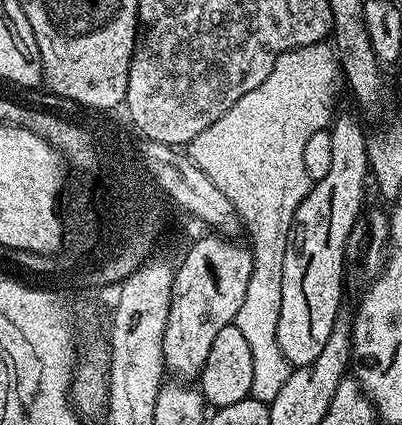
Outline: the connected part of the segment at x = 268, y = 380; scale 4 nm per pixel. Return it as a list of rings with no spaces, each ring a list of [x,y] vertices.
[[[328,42],[285,51],[277,58],[267,81],[263,81],[259,89],[251,89],[247,97],[239,97],[239,101],[235,101],[235,105],[231,105],[231,109],[227,109],[227,113],[215,121],[215,125],[207,125],[207,129],[203,129],[203,133],[199,133],[199,137],[187,145],[191,162],[234,203],[244,223],[244,230],[248,237],[253,238],[251,281],[247,281],[247,294],[243,297],[243,305],[239,305],[235,322],[239,333],[247,337],[247,345],[251,345],[255,369],[252,398],[267,404],[273,402],[279,389],[283,389],[291,370],[287,357],[283,357],[283,349],[279,349],[277,326],[283,301],[283,257],[287,253],[289,233],[293,230],[293,218],[311,186],[307,165],[303,165],[303,148],[307,146],[307,137],[311,137],[311,133],[324,131],[330,126],[335,115],[333,106],[337,103],[337,82],[340,84],[342,79],[339,60]]]

